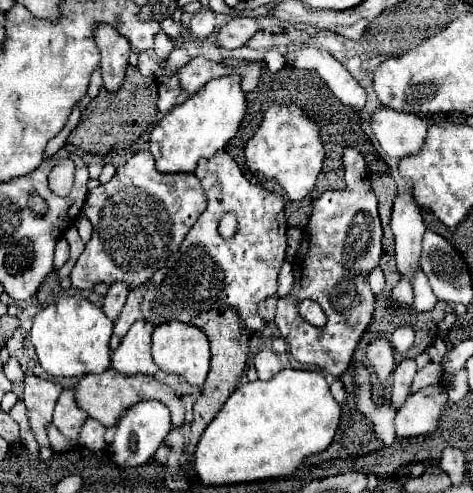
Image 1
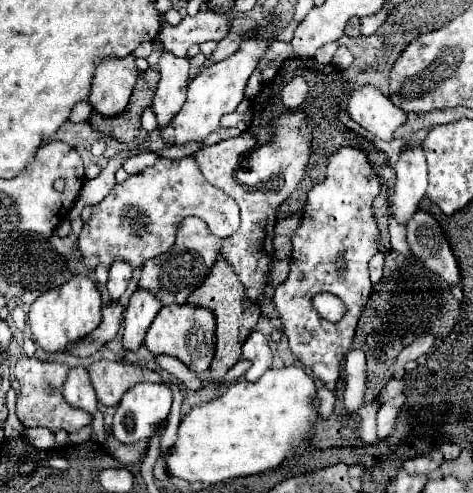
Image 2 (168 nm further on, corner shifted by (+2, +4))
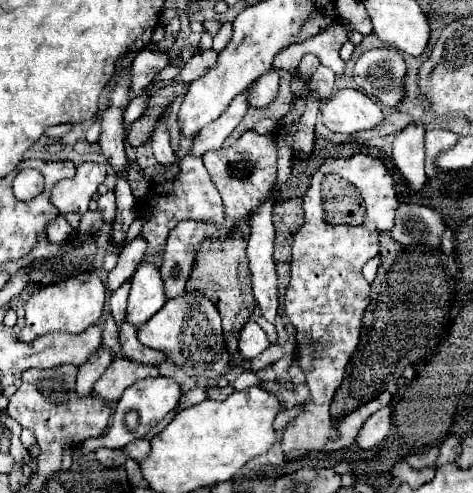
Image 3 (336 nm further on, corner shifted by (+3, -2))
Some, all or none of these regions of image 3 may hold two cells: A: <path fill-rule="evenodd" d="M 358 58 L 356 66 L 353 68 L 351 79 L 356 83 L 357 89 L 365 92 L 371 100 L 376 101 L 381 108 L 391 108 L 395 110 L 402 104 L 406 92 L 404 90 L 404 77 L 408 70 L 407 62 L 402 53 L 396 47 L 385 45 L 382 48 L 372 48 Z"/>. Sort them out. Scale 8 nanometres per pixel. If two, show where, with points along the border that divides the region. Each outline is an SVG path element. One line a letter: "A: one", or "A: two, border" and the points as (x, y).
A: one

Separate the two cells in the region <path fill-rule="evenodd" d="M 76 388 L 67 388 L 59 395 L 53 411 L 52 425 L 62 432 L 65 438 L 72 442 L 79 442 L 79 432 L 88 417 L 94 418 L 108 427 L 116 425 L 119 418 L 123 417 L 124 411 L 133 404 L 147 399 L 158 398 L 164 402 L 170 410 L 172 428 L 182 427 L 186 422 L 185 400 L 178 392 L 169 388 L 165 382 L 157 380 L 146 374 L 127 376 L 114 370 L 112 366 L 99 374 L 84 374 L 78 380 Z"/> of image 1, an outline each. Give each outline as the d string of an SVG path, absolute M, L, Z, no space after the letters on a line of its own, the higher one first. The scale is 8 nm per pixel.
M112 366L99 374L84 374L80 377L76 386L76 402L79 408L88 415L108 427L116 425L119 418L123 417L124 411L133 404L147 399L158 398L159 402L164 402L170 410L172 428L182 427L186 422L185 400L178 392L169 388L165 382L157 380L153 376L146 374L135 374L127 376L122 372L114 370Z
M76 388L64 389L56 400L52 425L57 427L65 438L77 443L79 432L87 418L88 415L77 405Z

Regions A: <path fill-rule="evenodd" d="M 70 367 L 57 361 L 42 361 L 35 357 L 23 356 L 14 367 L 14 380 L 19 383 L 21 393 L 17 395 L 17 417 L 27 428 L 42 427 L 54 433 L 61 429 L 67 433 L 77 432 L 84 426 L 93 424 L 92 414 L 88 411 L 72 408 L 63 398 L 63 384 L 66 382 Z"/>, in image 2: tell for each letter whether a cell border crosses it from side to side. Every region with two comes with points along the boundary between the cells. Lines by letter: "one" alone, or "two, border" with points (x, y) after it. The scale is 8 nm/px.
A: one

